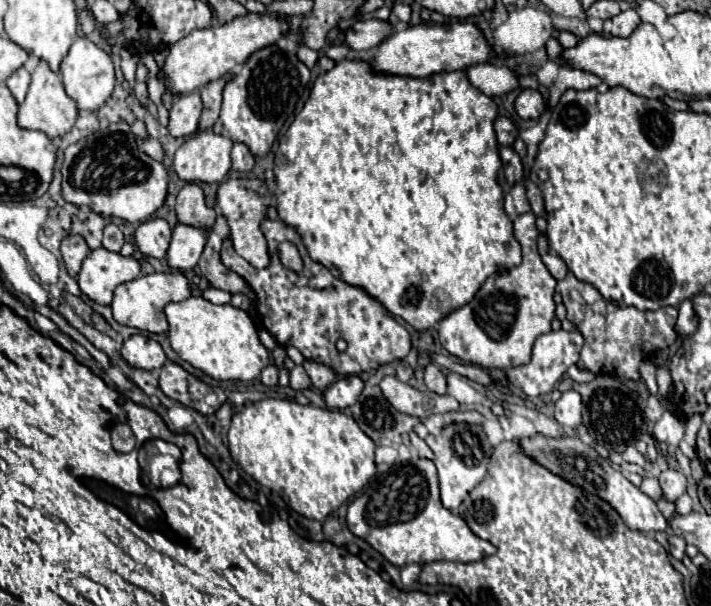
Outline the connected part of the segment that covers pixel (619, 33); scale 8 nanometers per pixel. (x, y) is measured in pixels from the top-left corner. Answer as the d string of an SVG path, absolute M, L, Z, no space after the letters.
M627 9L623 13L619 13L617 17L611 17L605 21L605 35L613 35L613 37L627 37L635 31L635 27L641 23L639 15L635 9Z

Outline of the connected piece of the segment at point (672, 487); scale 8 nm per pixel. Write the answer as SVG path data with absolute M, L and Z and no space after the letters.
M673 467L665 469L665 471L659 475L659 483L661 483L661 487L663 487L663 495L665 495L667 501L677 501L677 499L685 493L685 489L687 489L687 479L685 479L685 475L683 475L681 471L673 469Z

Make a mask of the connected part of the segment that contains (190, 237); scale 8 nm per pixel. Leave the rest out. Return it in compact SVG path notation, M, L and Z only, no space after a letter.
M177 223L173 229L171 247L167 251L167 261L171 269L189 271L197 265L199 255L203 253L207 241L207 231L203 227Z

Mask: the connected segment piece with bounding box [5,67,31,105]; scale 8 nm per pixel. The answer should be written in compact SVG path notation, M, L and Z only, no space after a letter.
M21 67L21 69L17 69L5 83L7 83L9 91L13 93L13 97L17 99L17 103L21 105L23 99L25 99L25 95L27 95L29 83L31 83L31 73L29 73L25 67Z

